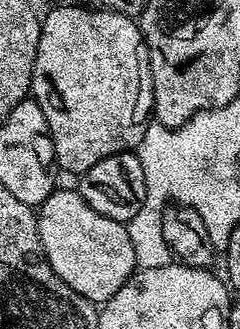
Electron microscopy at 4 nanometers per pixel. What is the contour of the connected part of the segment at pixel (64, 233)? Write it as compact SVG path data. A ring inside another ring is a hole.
M70 188L70 190L55 189L54 193L48 195L45 202L42 203L37 215L38 231L46 259L52 272L56 272L56 276L61 282L68 284L68 288L72 288L72 292L84 296L89 302L95 304L107 302L112 296L116 296L116 292L120 292L120 288L130 279L136 269L132 241L130 241L129 232L123 223L112 220L108 216L100 216L100 212L92 209L74 188Z

